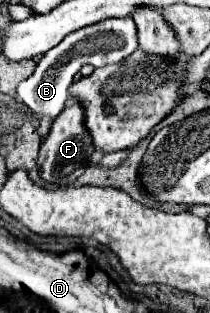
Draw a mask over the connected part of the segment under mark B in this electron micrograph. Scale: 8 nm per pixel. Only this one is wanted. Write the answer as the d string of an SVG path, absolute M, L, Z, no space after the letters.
M131 17L107 19L103 23L83 27L67 35L57 47L41 55L33 75L29 75L17 85L17 95L31 109L35 123L41 123L47 119L47 125L51 127L51 123L59 117L59 113L67 103L67 89L73 83L75 73L79 73L83 65L91 63L93 67L105 67L109 63L119 63L125 57L129 57L135 49L137 49L137 29Z

